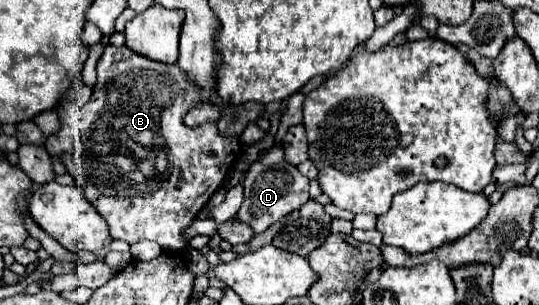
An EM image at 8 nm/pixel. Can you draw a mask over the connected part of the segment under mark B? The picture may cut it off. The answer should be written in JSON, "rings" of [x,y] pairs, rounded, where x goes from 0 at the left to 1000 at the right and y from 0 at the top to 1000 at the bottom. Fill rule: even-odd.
{"rings":[[[199,148],[180,207],[180,279],[165,338],[150,357],[143,357],[139,338],[106,351],[113,423],[87,449],[83,489],[113,515],[124,567],[132,567],[184,705],[199,718],[210,784],[228,784],[236,797],[280,784],[302,816],[321,823],[351,810],[340,784],[340,757],[365,718],[365,698],[391,639],[421,600],[447,495],[443,449],[410,443],[403,397],[384,397],[369,416],[347,416],[340,403],[347,364],[369,344],[369,325],[369,285],[347,259],[328,207],[310,213],[280,200],[239,154]],[[191,279],[202,279],[202,298],[191,305]]]}

